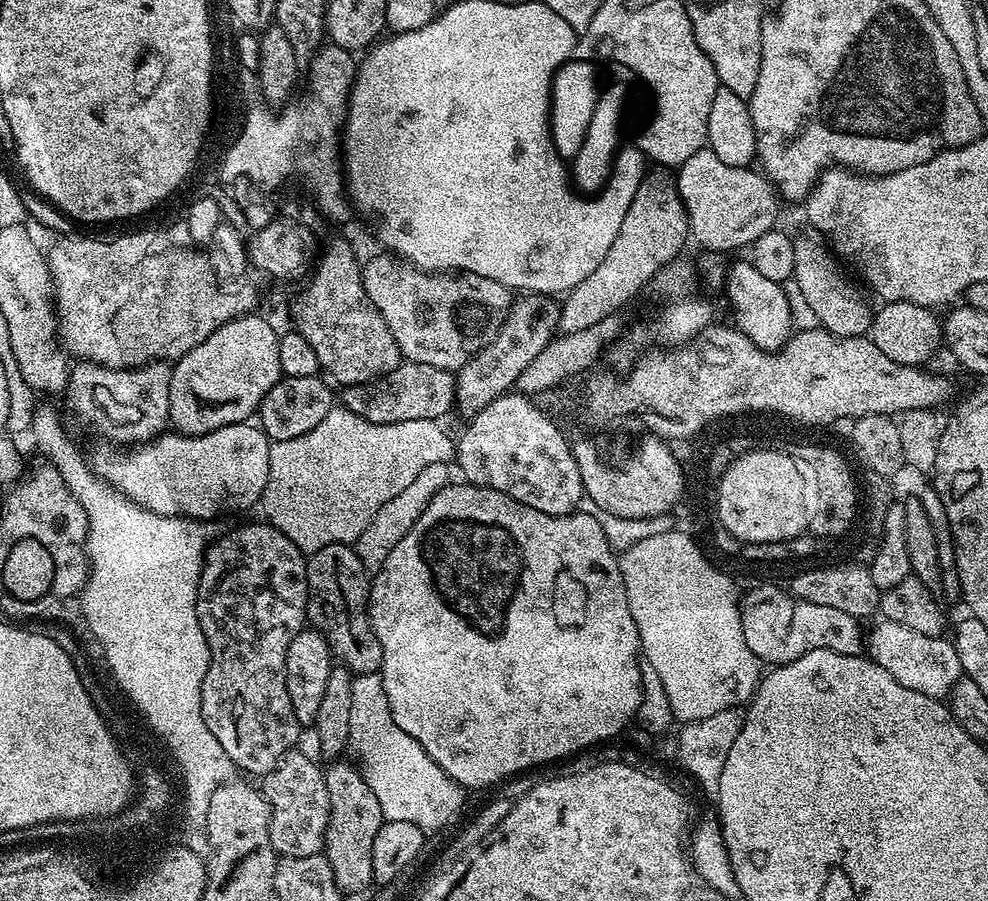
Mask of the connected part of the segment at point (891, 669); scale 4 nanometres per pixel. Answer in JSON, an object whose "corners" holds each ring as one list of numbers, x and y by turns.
{"corners":[[886,619,879,621,880,625,867,637,867,655,886,674,892,675,902,686,910,690,918,690,918,694,926,694,937,698,947,697,952,691,952,681,959,680,964,675,962,662,958,662,956,648,951,639,944,636,927,636,918,634,918,630,910,630,907,626,898,626,898,622]]}

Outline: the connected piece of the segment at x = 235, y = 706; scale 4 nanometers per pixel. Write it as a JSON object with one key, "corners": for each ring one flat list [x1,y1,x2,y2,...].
{"corners":[[267,522,244,524,241,528,226,533,221,540,213,539,209,543,208,551,204,554,204,569,200,575,200,585,196,591,196,613,198,614,198,622,202,626,202,634,206,638,206,646,210,650,206,678,202,678,202,686,200,687,202,718,206,722,206,726,210,726,210,734,214,734,214,738,218,738,222,750,226,750,226,754,239,771,241,768,242,771,249,772,252,776,263,778,268,772,274,770,276,764,287,751,297,747,296,739,302,732,302,725,294,714,294,706,290,706,290,694,286,690,286,650,290,650,290,642,294,642,297,634,304,631,306,627,308,561,305,553,301,552,286,534,280,533,274,525]]}

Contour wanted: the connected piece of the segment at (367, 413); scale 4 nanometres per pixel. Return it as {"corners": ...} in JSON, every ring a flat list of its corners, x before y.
{"corners":[[401,361,390,372,372,380,345,387,341,392,343,407,363,416,372,423,394,423,396,421,444,418,444,414,455,407,457,375,441,367]]}

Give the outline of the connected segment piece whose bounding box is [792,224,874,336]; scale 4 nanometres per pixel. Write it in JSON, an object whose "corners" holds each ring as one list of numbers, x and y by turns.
{"corners":[[803,225,803,229,793,235,794,272,796,284,803,300,812,310,817,320,828,332,835,336,863,336,872,325,873,311,855,284,846,276,831,245,818,229,812,225]]}

